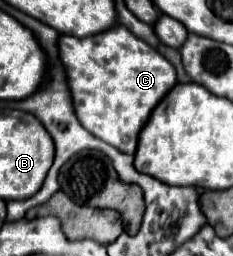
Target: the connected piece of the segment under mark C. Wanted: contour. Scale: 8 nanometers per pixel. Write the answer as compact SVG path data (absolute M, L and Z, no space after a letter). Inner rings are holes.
M122 24L90 38L60 36L60 60L68 72L72 102L80 124L126 154L136 152L138 134L152 110L178 84L174 66Z

